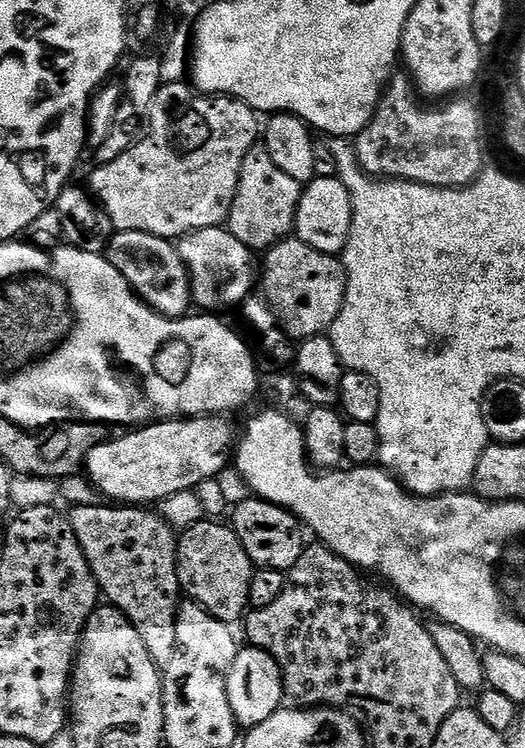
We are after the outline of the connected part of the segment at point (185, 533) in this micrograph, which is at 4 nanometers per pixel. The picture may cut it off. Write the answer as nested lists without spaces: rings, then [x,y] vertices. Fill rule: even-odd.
[[[205,518],[179,533],[176,542],[178,582],[181,593],[187,599],[232,626],[235,620],[243,621],[249,611],[250,578],[254,565],[231,527],[227,523],[211,524],[210,520]]]

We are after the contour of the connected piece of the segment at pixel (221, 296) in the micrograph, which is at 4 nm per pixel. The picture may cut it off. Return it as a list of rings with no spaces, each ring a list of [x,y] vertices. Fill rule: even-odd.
[[[227,227],[203,228],[179,241],[180,257],[192,279],[192,297],[197,309],[216,314],[219,308],[239,309],[252,295],[258,283],[258,264],[252,261],[253,249],[248,248]]]

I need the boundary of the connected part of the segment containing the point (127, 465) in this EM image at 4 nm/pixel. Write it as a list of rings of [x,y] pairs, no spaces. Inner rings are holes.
[[[198,416],[195,418],[181,418],[179,420],[161,420],[159,422],[153,422],[137,427],[129,436],[120,436],[115,438],[109,438],[104,443],[99,444],[93,452],[88,456],[88,463],[86,465],[86,475],[89,480],[96,486],[96,491],[101,497],[109,496],[109,501],[115,502],[120,506],[152,506],[157,502],[163,502],[170,498],[170,494],[178,494],[179,492],[190,492],[199,489],[199,484],[204,484],[207,480],[215,481],[219,477],[220,473],[225,468],[229,467],[230,461],[234,456],[234,436],[232,440],[232,428],[227,424],[227,419],[224,416]]]

